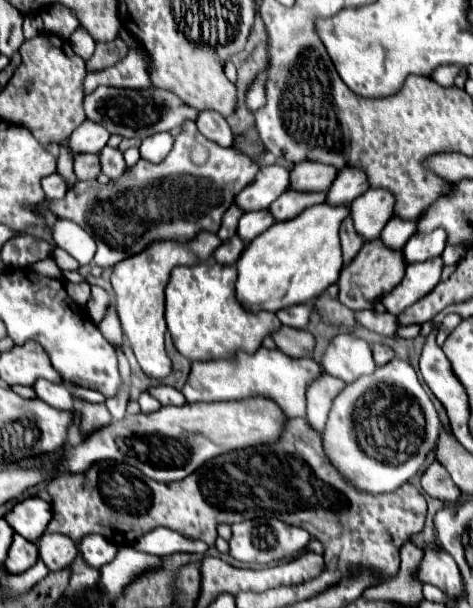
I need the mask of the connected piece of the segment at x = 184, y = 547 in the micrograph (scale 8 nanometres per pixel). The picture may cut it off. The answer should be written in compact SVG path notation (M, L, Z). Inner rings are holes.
M158 527L146 533L133 544L133 547L138 551L150 553L150 555L170 555L178 551L204 555L208 551L208 545L204 545L204 541L202 543L192 541L192 537L184 537L168 527Z

